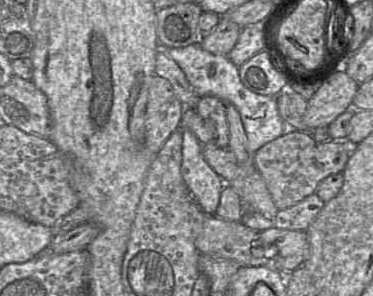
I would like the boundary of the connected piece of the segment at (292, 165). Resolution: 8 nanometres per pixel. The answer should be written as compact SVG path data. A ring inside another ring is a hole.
M288 129L254 154L254 164L263 177L279 210L289 208L316 192L318 185L332 174L342 173L352 153L349 140L316 142L311 132Z

